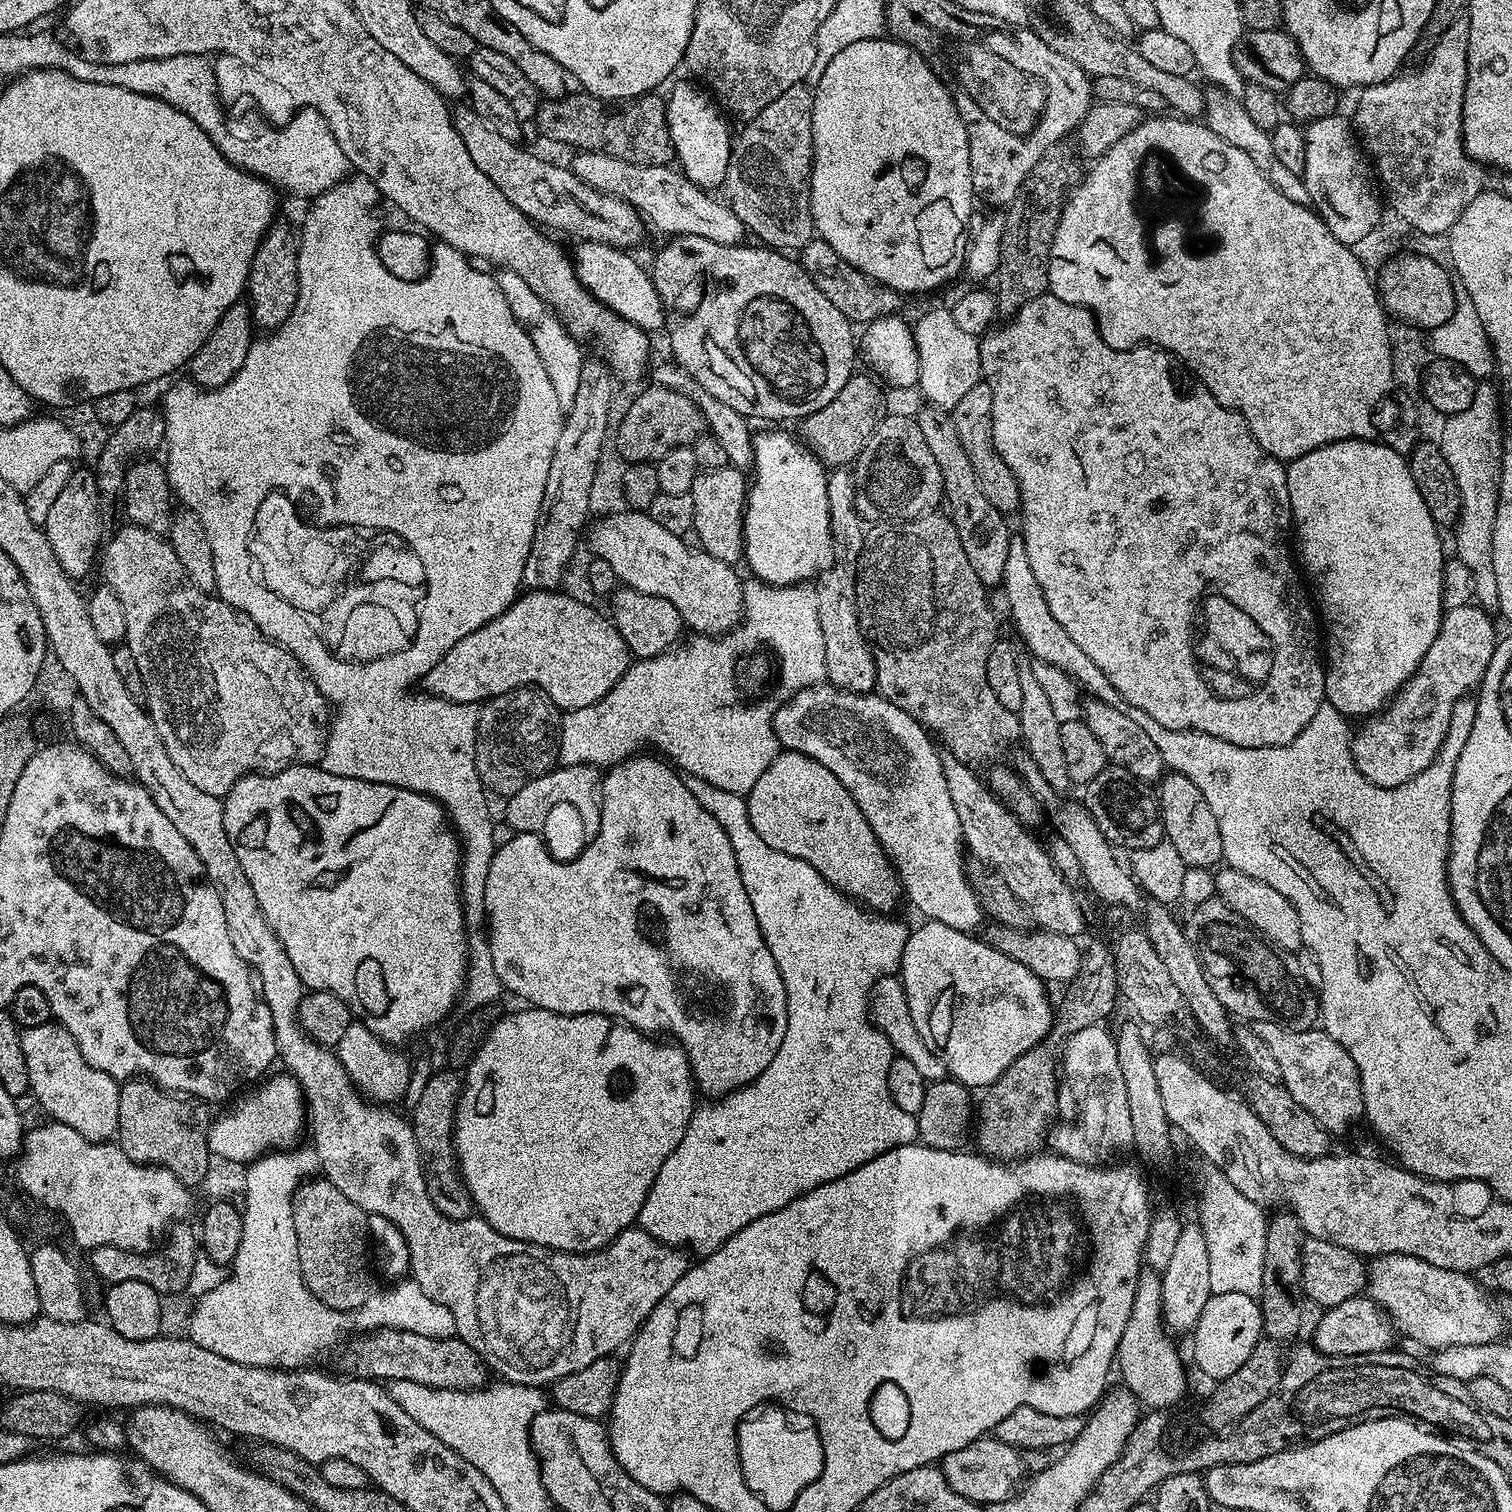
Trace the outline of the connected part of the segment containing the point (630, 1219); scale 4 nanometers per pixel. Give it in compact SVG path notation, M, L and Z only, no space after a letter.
M524 1006L521 1012L512 1012L509 1016L508 1013L501 1015L500 1021L490 1030L490 1034L482 1042L482 1046L474 1054L471 1062L468 1063L466 1071L463 1073L460 1100L457 1102L455 1128L453 1130L453 1146L459 1165L459 1173L463 1177L469 1194L472 1196L475 1211L479 1213L490 1227L498 1230L498 1234L502 1234L506 1238L521 1240L527 1244L537 1244L543 1248L553 1248L556 1252L599 1252L611 1240L618 1238L618 1234L622 1234L622 1230L633 1227L639 1221L642 1202L646 1202L650 1186L654 1186L654 1178L658 1178L658 1170L662 1170L662 1162L666 1162L666 1158L670 1158L674 1146L678 1146L678 1142L682 1142L682 1134L686 1134L692 1113L698 1107L698 1099L696 1100L698 1089L692 1078L692 1067L688 1065L688 1055L675 1043L667 1042L668 1044L659 1044L656 1040L659 1039L642 1033L636 1028L630 1028L623 1022L617 1022L595 1012L582 1014L581 1016L567 1016L566 1014L558 1014L550 1010Z

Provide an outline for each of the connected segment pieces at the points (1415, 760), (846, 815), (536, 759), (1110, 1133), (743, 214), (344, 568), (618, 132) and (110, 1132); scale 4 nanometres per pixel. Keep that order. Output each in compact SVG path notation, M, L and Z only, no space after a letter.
M1475 603L1466 606L1454 606L1445 611L1438 634L1426 650L1422 662L1416 667L1416 673L1404 683L1404 687L1388 701L1384 711L1377 712L1363 721L1360 729L1355 729L1350 740L1352 760L1356 769L1374 786L1383 788L1397 788L1408 780L1413 780L1440 752L1442 742L1446 738L1446 726L1450 726L1452 705L1479 689L1480 682L1486 674L1486 666L1490 666L1490 658L1494 654L1498 643L1496 624L1493 617Z
M780 750L754 784L747 802L754 830L758 830L758 838L762 838L766 846L814 866L826 882L833 884L845 896L855 898L876 914L891 913L888 911L902 900L897 871L892 861L885 858L884 847L876 843L870 822L866 822L850 790L846 790L846 786L842 786L842 782L838 782L838 778L830 774L822 762L814 762L814 758L801 752Z
M518 690L514 693L495 696L491 700L485 701L480 708L475 738L475 765L485 789L493 795L495 793L502 795L502 798L512 797L531 778L536 778L549 771L556 760L558 722L556 717L554 718L555 705L548 697L543 697L542 702L525 702L525 694L525 691Z
M1102 1024L1082 1028L1067 1042L1062 1074L1066 1076L1067 1091L1074 1101L1075 1116L1073 1120L1057 1123L1047 1138L1049 1147L1052 1146L1057 1155L1084 1165L1101 1165L1121 1144L1134 1142L1126 1082L1118 1063L1115 1037L1105 1028Z
M795 84L786 94L774 98L770 106L735 133L730 162L726 166L726 178L722 185L723 195L729 208L738 214L745 229L757 236L761 245L777 250L799 250L813 238L812 207L810 206L810 178L812 177L812 115L814 95L811 87Z
M272 496L264 508L256 511L248 548L255 567L260 567L258 575L264 585L305 614L318 614L326 602L330 602L338 582L350 573L353 559L360 550L353 532L308 532L304 523L300 524L300 520L292 516L288 500L280 500L280 496Z
M583 90L574 92L557 100L545 99L537 110L536 128L546 139L556 144L569 144L572 150L601 152L631 164L668 166L673 163L674 149L663 95L649 94L619 101L604 100Z
M59 1022L25 1028L20 1041L32 1083L31 1095L36 1095L37 1102L52 1115L49 1117L55 1123L70 1126L70 1130L78 1130L88 1140L111 1141L118 1126L118 1081L102 1070L94 1070L82 1058L78 1042Z

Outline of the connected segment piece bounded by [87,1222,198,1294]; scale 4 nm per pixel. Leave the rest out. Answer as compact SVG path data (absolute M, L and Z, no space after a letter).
M177 1222L171 1225L166 1239L163 1241L164 1249L153 1250L147 1254L143 1252L124 1252L114 1246L93 1248L87 1253L92 1268L104 1279L105 1285L118 1282L146 1282L154 1291L167 1294L167 1292L181 1292L187 1289L190 1282L190 1270L194 1270L194 1262L198 1255L198 1236L195 1231L187 1228L187 1223Z

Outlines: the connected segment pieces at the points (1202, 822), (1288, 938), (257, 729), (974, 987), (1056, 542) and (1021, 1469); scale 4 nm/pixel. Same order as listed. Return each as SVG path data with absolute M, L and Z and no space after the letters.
M1171 770L1165 771L1160 777L1158 787L1164 835L1174 846L1174 850L1178 850L1182 862L1189 868L1215 869L1224 859L1222 830L1218 830L1218 818L1214 818L1214 810L1210 810L1210 802L1206 802L1202 790L1198 790L1198 786L1194 786L1194 782L1186 778L1186 774Z
M1227 866L1221 867L1215 873L1215 880L1215 895L1220 903L1228 907L1229 912L1248 920L1250 926L1254 926L1254 930L1258 930L1271 944L1275 944L1282 951L1293 954L1301 951L1302 922L1298 922L1298 910L1294 910L1294 906L1290 906L1290 902L1282 898L1278 890L1273 890L1271 886L1266 886L1266 882L1250 874L1242 874L1242 870L1234 870Z
M127 527L118 529L109 540L107 537L98 564L99 567L104 567L103 583L112 588L114 594L118 594L118 602L122 602L124 621L126 622L126 630L124 631L126 651L134 654L138 674L142 674L143 707L154 722L154 726L166 746L166 754L170 754L170 760L174 762L174 766L178 766L182 778L194 782L194 786L198 786L198 790L206 790L206 794L214 794L223 798L242 777L249 774L271 774L281 772L283 768L290 766L316 764L324 755L326 743L326 712L324 716L326 701L324 695L316 689L312 677L304 671L304 667L281 644L275 644L272 640L264 637L262 630L258 630L258 626L254 626L254 622L246 613L239 612L237 608L220 599L219 595L196 589L191 584L190 578L187 577L186 570L182 568L182 563L179 562L172 545L163 535L149 532L146 528Z
M925 919L922 924L924 925L921 928L913 927L909 931L906 950L902 954L902 962L898 973L900 982L904 986L906 1002L910 1006L910 1018L914 1018L914 1026L918 1030L918 1034L923 1040L927 1040L932 1045L940 1059L943 1060L947 1075L951 1079L964 1084L969 1090L976 1090L976 1088L987 1090L1015 1060L1022 1054L1026 1054L1026 1050L1036 1047L1040 1040L1051 1030L1054 1021L1053 1001L1048 1001L1048 996L1044 993L1046 984L1043 980L1032 973L1026 965L1015 961L1014 958L1004 953L1000 953L994 945L988 943L987 939L975 940L975 935L959 932L958 929L952 929L950 926L936 920Z
M1051 294L1033 296L1009 320L1012 321L1005 328L998 329L999 327L997 327L980 340L980 374L983 383L990 386L990 394L992 395L992 441L1002 458L1002 462L1006 462L1006 466L1010 466L1010 470L1018 482L1018 490L1020 491L1018 512L1019 515L1024 515L1022 539L1026 558L1030 558L1030 570L1034 570L1034 578L1038 578L1038 586L1042 586L1042 594L1046 598L1046 606L1050 610L1054 622L1058 622L1058 626L1062 626L1062 630L1066 630L1066 634L1070 634L1074 643L1090 657L1090 662L1094 662L1094 666L1098 666L1098 670L1102 670L1102 674L1106 674L1106 678L1110 678L1110 686L1114 686L1121 701L1128 708L1144 711L1150 718L1154 718L1154 722L1158 722L1158 726L1166 726L1166 730L1174 730L1175 732L1205 732L1214 738L1222 738L1234 746L1242 746L1243 748L1273 748L1274 746L1289 744L1302 732L1306 722L1310 722L1310 718L1314 718L1314 714L1318 714L1318 706L1325 703L1324 670L1326 660L1322 655L1322 628L1318 623L1317 609L1302 583L1302 576L1298 571L1293 549L1292 552L1288 549L1288 536L1290 540L1290 529L1293 527L1294 521L1290 506L1287 467L1281 461L1275 460L1266 450L1262 450L1262 446L1258 446L1258 442L1254 438L1254 434L1250 434L1250 426L1246 426L1242 414L1230 411L1213 398L1209 392L1203 390L1188 392L1183 396L1172 385L1173 361L1170 359L1169 353L1165 352L1163 348L1137 346L1127 348L1125 352L1114 350L1100 337L1100 327L1096 324L1096 317L1088 309L1074 306L1070 302L1062 302L1062 298Z
M981 1438L970 1442L970 1446L962 1446L962 1450L946 1454L942 1461L942 1471L954 1494L962 1494L962 1498L981 1506L997 1504L1015 1496L1026 1476L1023 1455L1006 1442L995 1438Z

